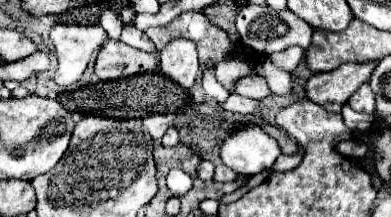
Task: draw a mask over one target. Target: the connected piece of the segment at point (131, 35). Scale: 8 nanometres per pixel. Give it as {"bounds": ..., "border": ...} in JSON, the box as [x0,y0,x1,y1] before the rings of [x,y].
{"bounds":[120,26,154,52],"border":[[[124,26],[120,38],[124,44],[130,44],[132,48],[138,48],[138,50],[144,50],[144,52],[154,52],[154,46],[150,44],[150,40],[146,38],[144,32],[132,28],[132,26]]]}

